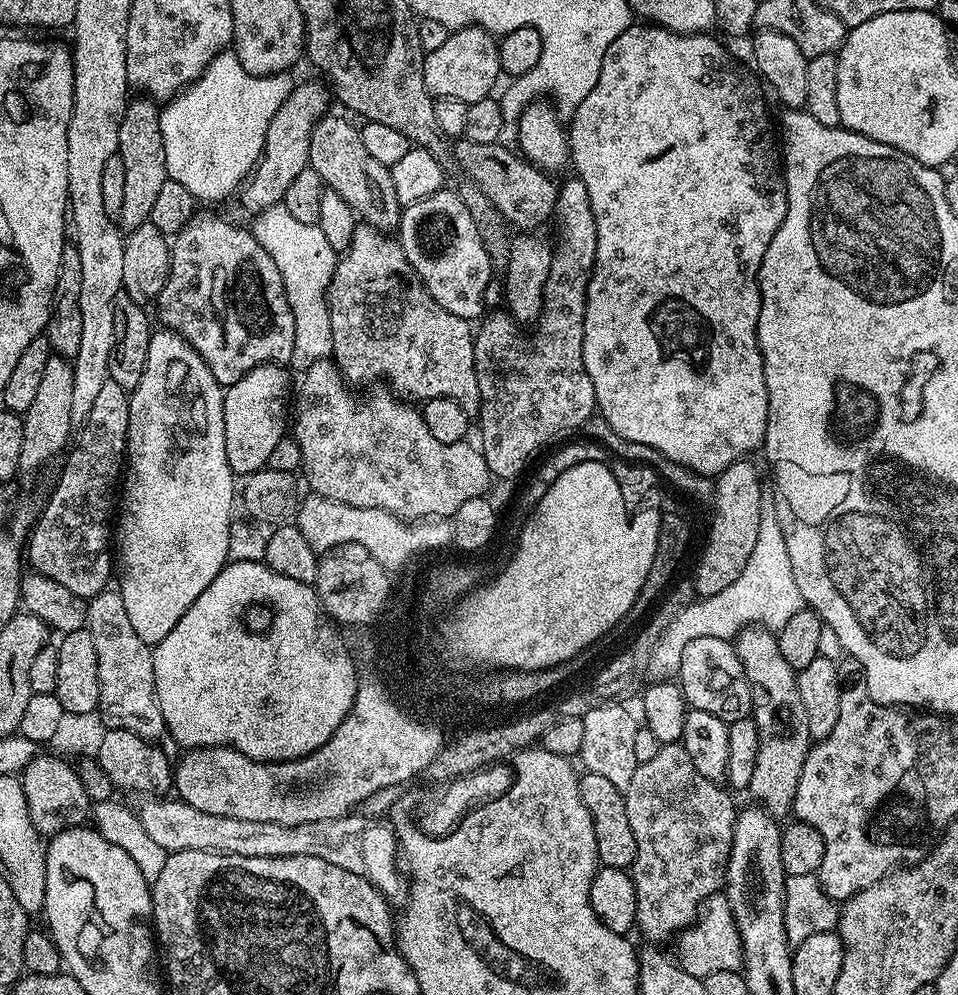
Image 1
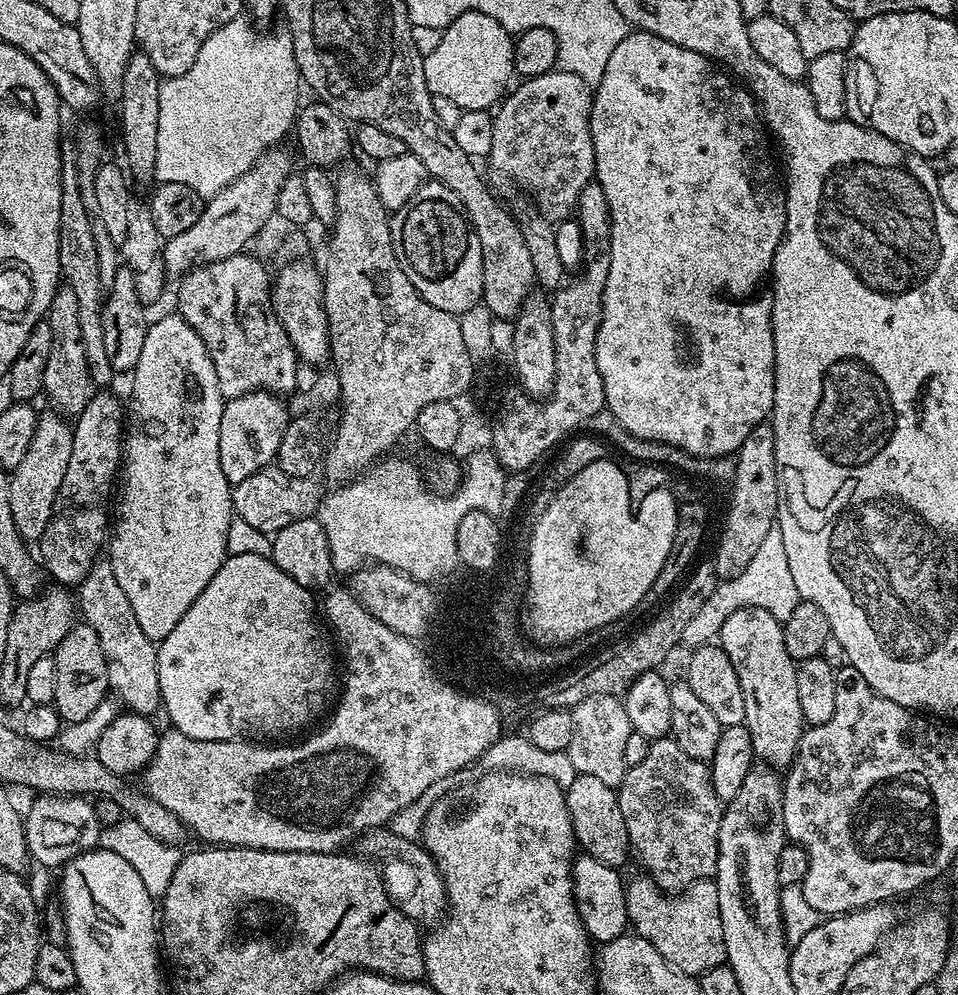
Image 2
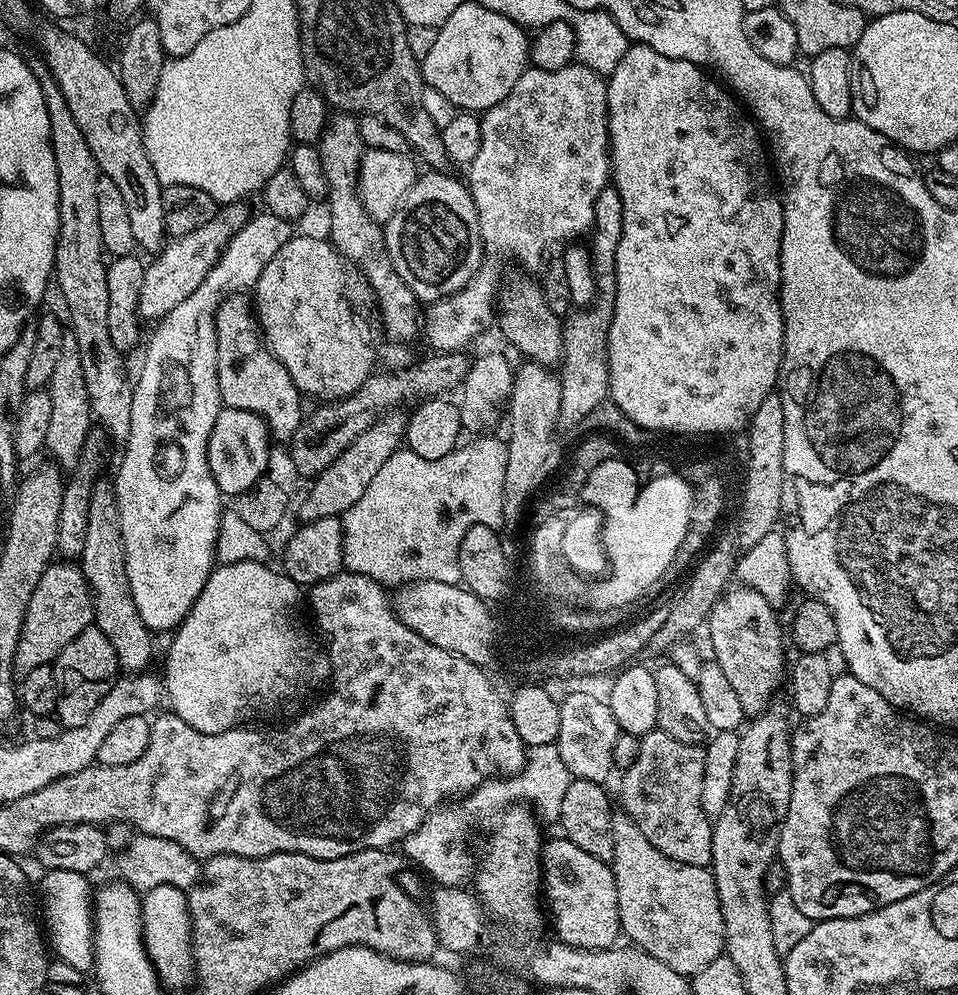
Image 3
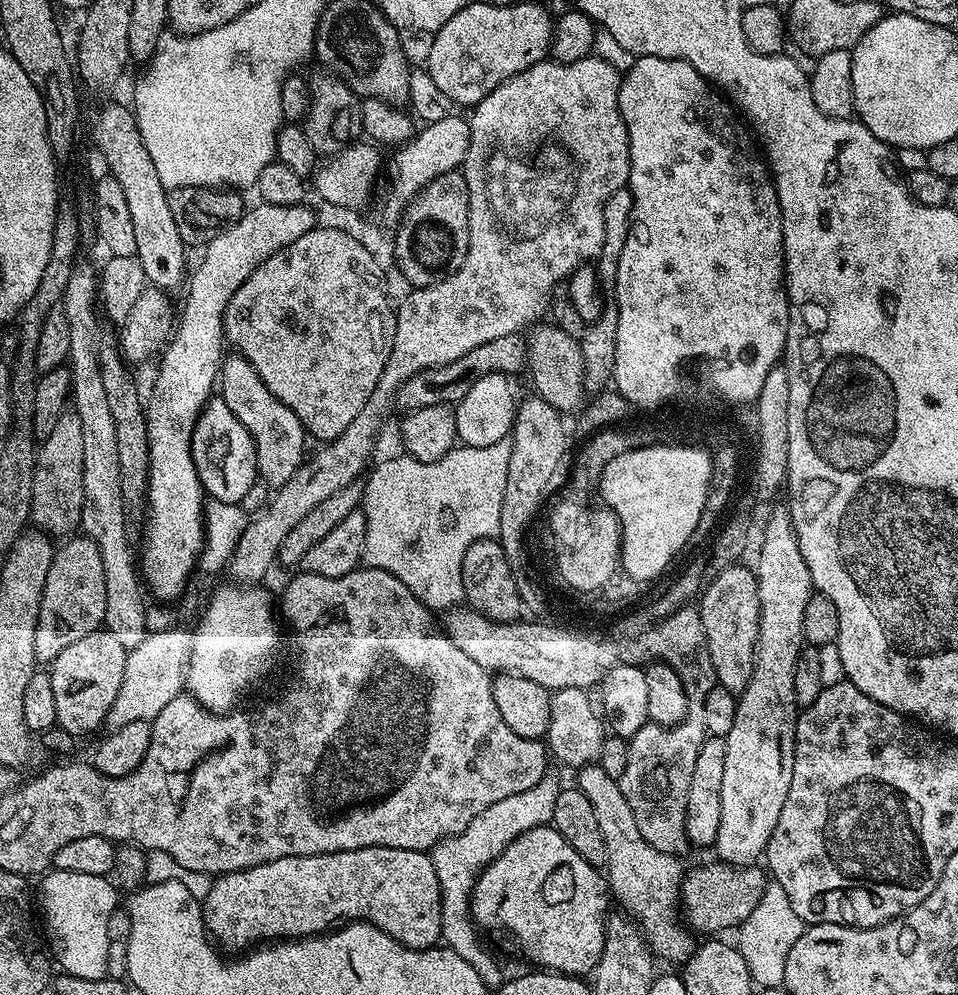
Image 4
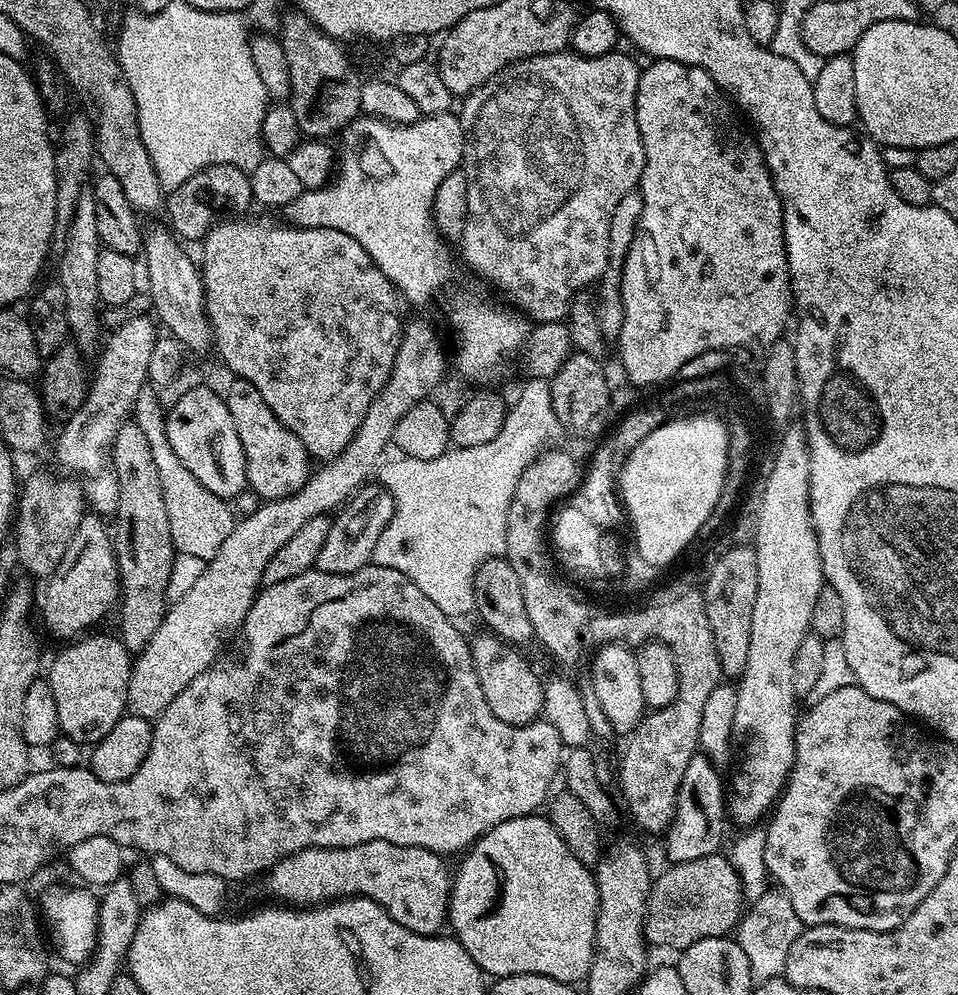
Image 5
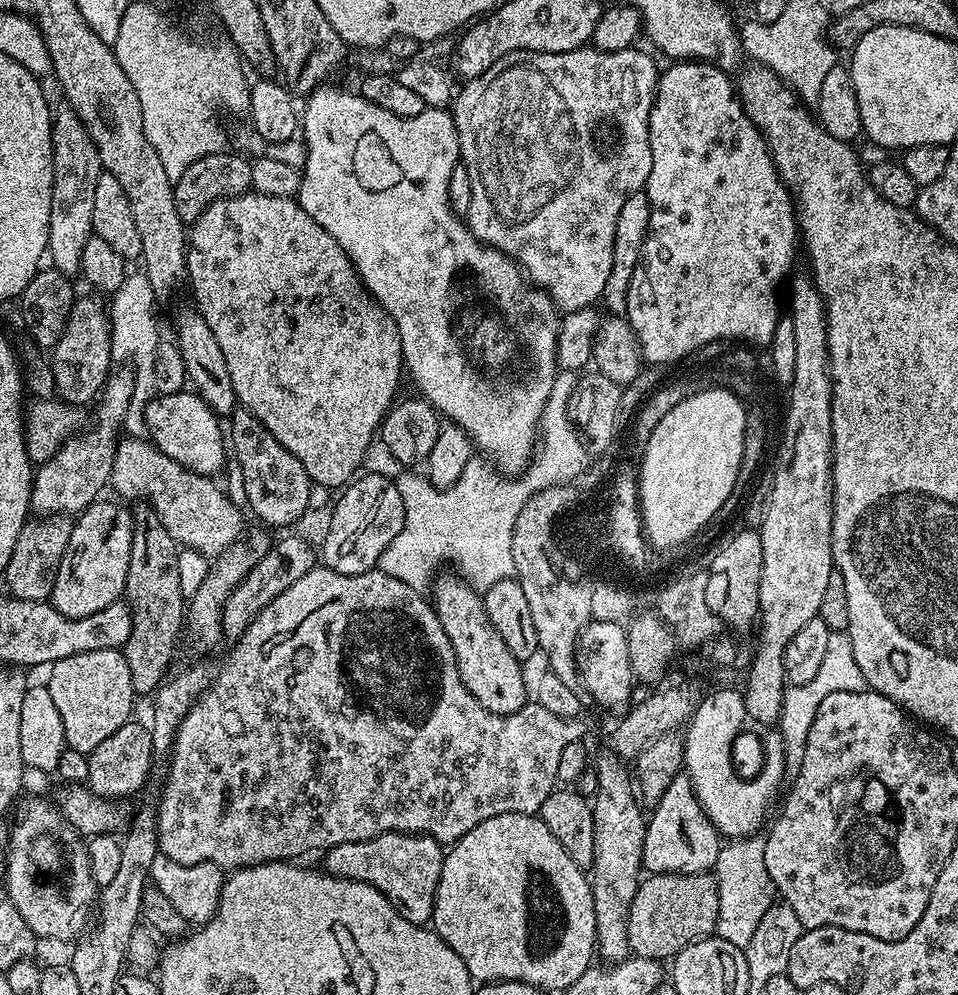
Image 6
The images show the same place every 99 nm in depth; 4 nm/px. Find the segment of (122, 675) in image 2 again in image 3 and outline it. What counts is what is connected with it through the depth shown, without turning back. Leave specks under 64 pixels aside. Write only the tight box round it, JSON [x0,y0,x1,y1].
[78,478,154,674]

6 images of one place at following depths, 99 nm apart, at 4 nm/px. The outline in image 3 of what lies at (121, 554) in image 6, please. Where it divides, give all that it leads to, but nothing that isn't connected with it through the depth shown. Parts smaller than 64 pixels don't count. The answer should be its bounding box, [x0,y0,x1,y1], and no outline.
[12,562,96,677]

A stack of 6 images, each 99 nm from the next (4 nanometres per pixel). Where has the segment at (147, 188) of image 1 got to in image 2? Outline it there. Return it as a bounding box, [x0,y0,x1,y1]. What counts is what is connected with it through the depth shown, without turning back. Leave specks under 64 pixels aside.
[118,51,162,180]

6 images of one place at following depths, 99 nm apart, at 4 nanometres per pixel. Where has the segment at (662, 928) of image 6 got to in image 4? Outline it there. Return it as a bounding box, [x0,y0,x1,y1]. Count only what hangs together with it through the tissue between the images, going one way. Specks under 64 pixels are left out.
[680,863,770,934]

